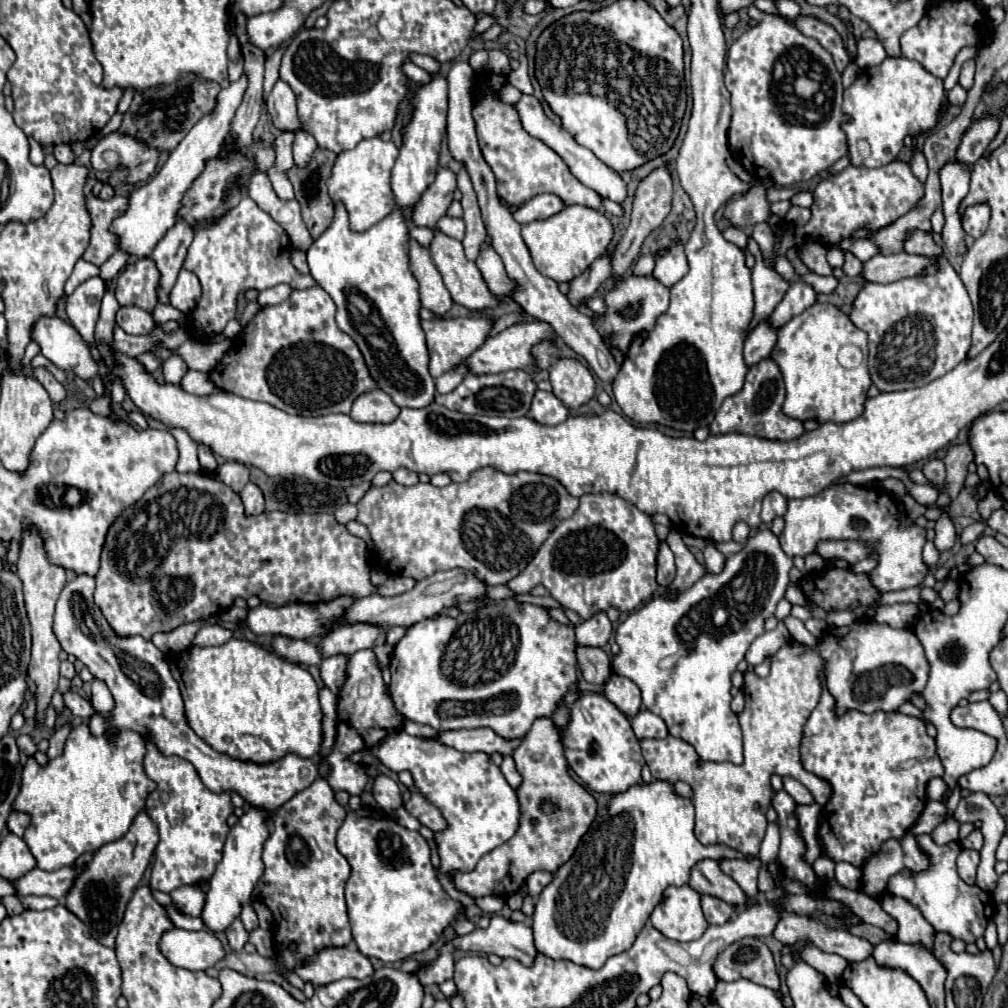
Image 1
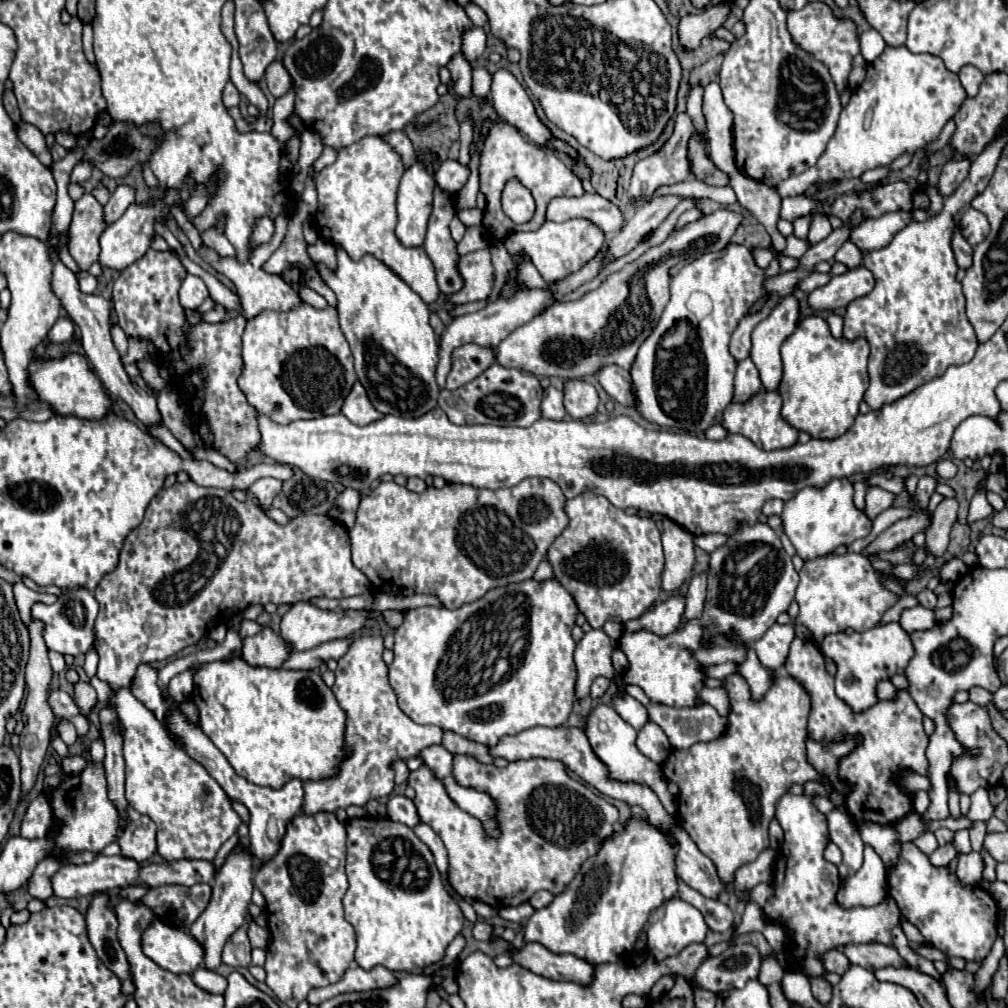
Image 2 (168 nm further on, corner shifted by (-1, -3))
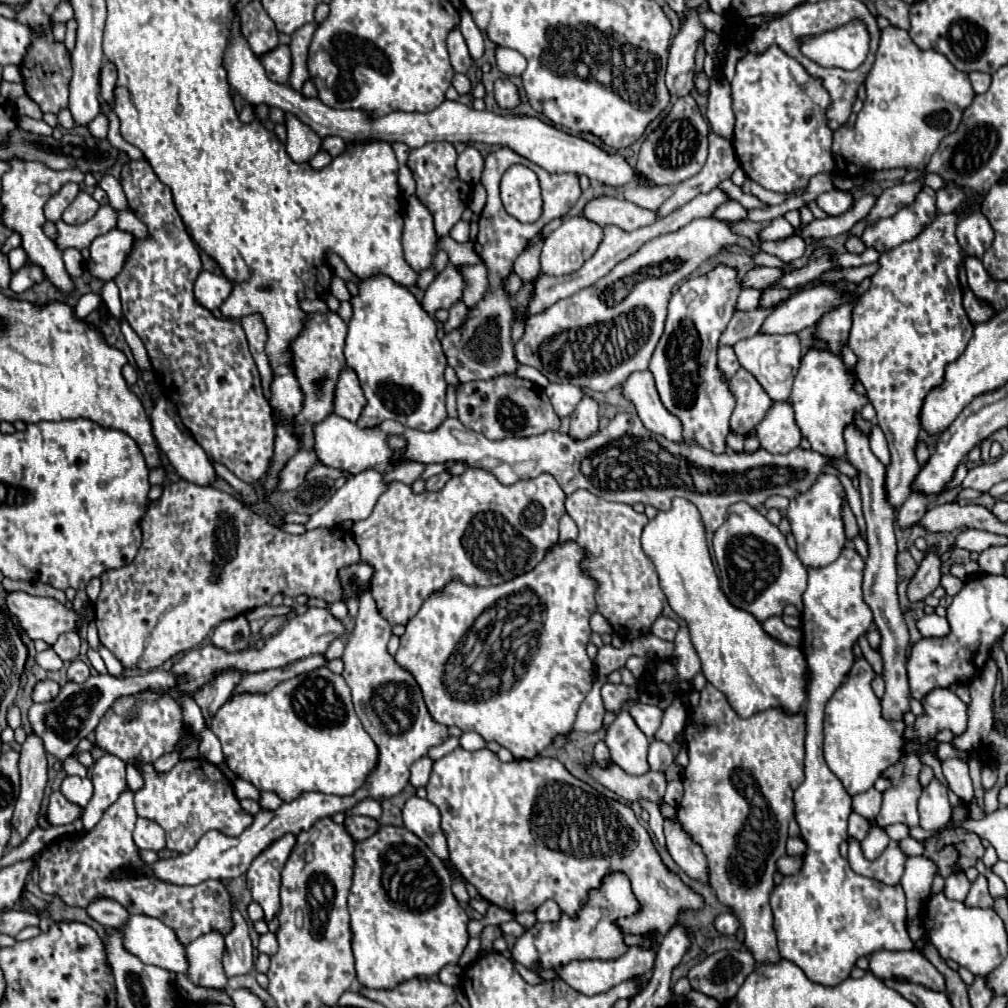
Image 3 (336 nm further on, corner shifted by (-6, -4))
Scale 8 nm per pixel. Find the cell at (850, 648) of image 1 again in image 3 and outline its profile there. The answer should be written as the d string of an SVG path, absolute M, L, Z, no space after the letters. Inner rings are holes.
M865 657L855 659L847 679L833 693L825 707L825 725L823 725L823 755L827 767L843 783L845 791L855 797L873 787L875 779L895 765L901 759L903 749L903 721L885 721L881 717L881 705L877 695L871 689L875 671Z

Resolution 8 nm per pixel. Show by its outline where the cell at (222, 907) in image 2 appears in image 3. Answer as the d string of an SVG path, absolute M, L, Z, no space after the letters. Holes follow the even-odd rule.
M219 931L205 933L187 945L189 971L193 983L203 987L225 989L227 975L223 971L223 953L225 953L225 935Z

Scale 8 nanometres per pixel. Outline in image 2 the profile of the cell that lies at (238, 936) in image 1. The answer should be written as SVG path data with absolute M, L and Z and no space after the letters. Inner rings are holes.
M240 926L226 942L224 946L224 952L222 952L222 962L228 964L228 966L234 966L234 968L248 968L250 966L250 940L246 936L246 930L244 926Z

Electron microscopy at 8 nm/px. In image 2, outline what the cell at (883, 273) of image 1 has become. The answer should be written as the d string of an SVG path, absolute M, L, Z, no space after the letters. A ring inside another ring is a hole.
M858 266L856 270L848 270L842 276L832 276L830 282L822 288L816 288L808 294L806 304L816 310L838 310L850 304L852 300L868 294L874 288L874 276L868 268Z

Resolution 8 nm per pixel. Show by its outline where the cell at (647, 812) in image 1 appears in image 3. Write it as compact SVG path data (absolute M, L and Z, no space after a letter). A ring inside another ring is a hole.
M611 871L603 877L601 887L591 889L583 907L575 917L561 913L555 923L535 923L527 929L511 949L513 961L529 969L555 969L557 965L569 963L571 959L617 959L627 951L623 941L623 931L617 925L617 919L631 917L641 909L641 903L633 895L629 877L621 871Z

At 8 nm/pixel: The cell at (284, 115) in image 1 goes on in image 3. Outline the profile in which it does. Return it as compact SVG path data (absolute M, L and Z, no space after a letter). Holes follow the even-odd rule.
M279 45L261 57L261 65L265 67L269 79L275 83L287 83L291 73L291 51L287 45Z

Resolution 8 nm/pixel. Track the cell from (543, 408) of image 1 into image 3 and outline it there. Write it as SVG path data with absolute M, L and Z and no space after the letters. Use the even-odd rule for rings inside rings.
M551 383L551 385L545 389L545 393L549 395L551 405L553 405L555 413L557 413L561 419L563 419L563 417L569 417L569 415L575 411L575 407L577 407L577 403L581 401L581 397L583 397L581 387L561 385L561 383Z

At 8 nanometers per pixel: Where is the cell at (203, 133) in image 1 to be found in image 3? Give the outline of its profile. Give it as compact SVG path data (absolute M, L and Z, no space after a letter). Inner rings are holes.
M117 227L105 235L99 235L89 247L91 259L87 261L87 269L91 271L91 275L103 281L115 279L121 273L127 257L131 255L133 243L135 235Z

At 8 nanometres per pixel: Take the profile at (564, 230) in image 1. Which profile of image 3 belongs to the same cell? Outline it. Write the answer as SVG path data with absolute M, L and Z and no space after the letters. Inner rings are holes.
M565 217L561 227L543 241L541 271L545 275L567 275L569 271L577 271L577 267L581 267L581 263L585 263L593 255L593 251L597 251L601 239L603 229L597 223L589 223L583 217Z

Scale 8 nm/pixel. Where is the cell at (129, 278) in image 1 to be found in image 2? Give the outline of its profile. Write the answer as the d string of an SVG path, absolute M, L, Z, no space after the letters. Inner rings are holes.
M148 250L114 280L112 304L118 314L118 324L128 336L148 340L156 348L158 362L172 370L172 382L178 390L182 386L204 386L204 404L198 416L210 426L214 436L212 448L224 454L230 462L248 466L246 456L260 446L260 430L256 426L256 408L248 406L244 392L238 388L238 376L242 370L242 332L246 320L236 316L216 324L200 322L188 326L184 308L178 300L180 278L184 280L186 274L188 272L176 250Z

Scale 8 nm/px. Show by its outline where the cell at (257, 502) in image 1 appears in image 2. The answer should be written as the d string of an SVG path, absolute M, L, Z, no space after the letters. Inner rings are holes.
M260 478L256 480L250 490L258 496L260 504L264 508L268 508L272 504L272 500L276 498L276 494L282 490L282 480L276 480L276 478Z

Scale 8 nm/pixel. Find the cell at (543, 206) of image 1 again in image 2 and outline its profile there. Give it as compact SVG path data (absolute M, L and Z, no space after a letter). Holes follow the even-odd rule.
M588 192L580 198L566 198L566 196L554 198L548 204L546 218L552 222L586 218L594 222L604 234L616 234L624 224L624 216L614 202L602 198L600 194L588 194Z

